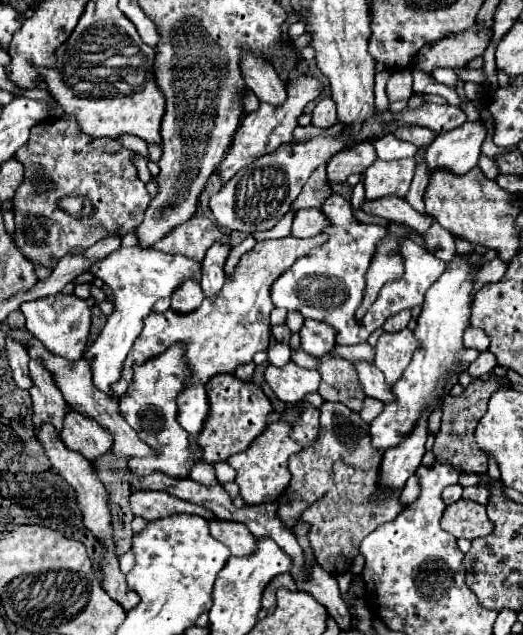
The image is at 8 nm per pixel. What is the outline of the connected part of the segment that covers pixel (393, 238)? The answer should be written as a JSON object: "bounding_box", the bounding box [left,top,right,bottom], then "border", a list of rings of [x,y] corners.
{"bounding_box":[356,223,410,319],"border":[[[390,223],[386,227],[388,235],[378,243],[378,249],[372,257],[372,263],[366,271],[366,289],[364,289],[364,299],[362,305],[356,311],[356,319],[360,319],[368,307],[376,301],[380,289],[384,283],[398,281],[404,275],[404,259],[400,255],[400,241],[410,235],[410,227]]]}

